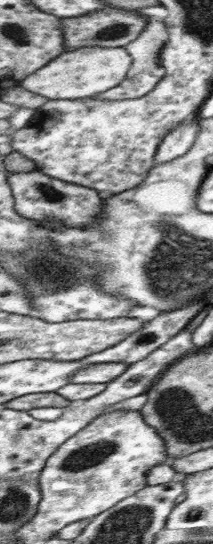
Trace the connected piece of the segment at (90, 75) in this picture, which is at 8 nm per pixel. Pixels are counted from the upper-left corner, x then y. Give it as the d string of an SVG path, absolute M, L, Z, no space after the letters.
M86 46L78 50L64 50L64 54L59 54L59 56L60 58L54 58L54 62L48 62L42 69L28 74L18 84L47 100L90 99L128 78L127 73L132 61L124 47Z

